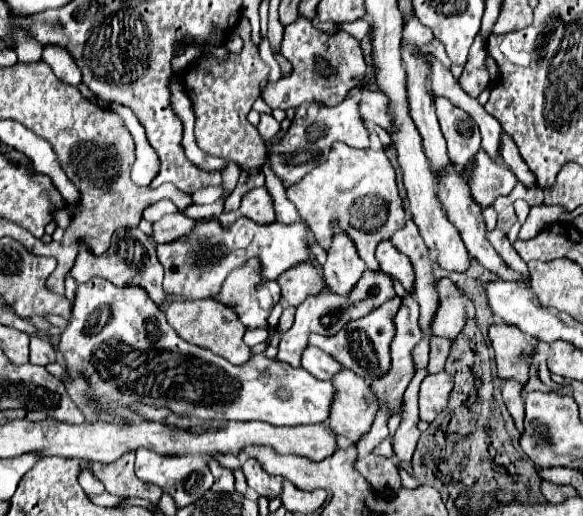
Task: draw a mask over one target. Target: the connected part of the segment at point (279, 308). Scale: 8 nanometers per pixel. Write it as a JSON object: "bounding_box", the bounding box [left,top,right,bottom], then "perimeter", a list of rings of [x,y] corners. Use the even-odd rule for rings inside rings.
{"bounding_box":[266,302,283,346],"perimeter":[[[278,302],[271,310],[270,316],[268,318],[269,323],[269,337],[267,338],[266,344],[267,346],[270,344],[271,338],[276,332],[276,326],[278,325],[279,318],[283,312],[283,305]]]}

